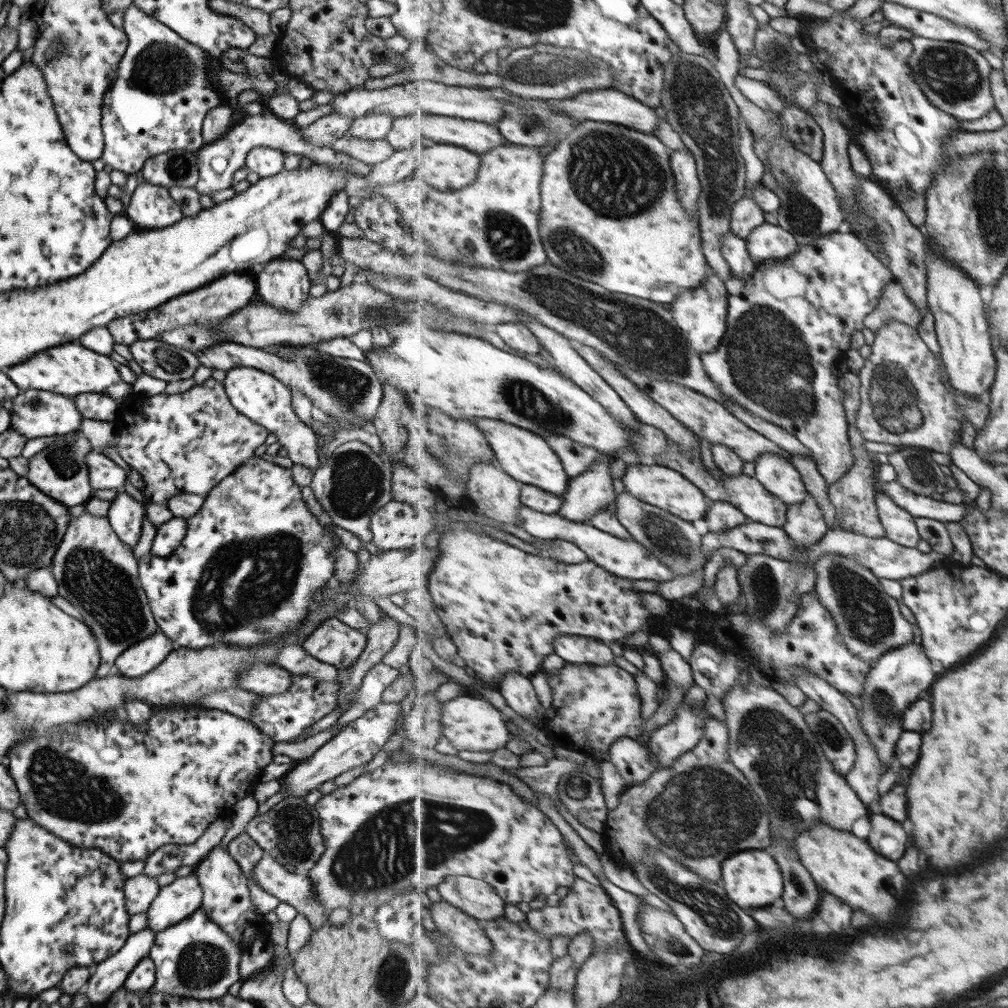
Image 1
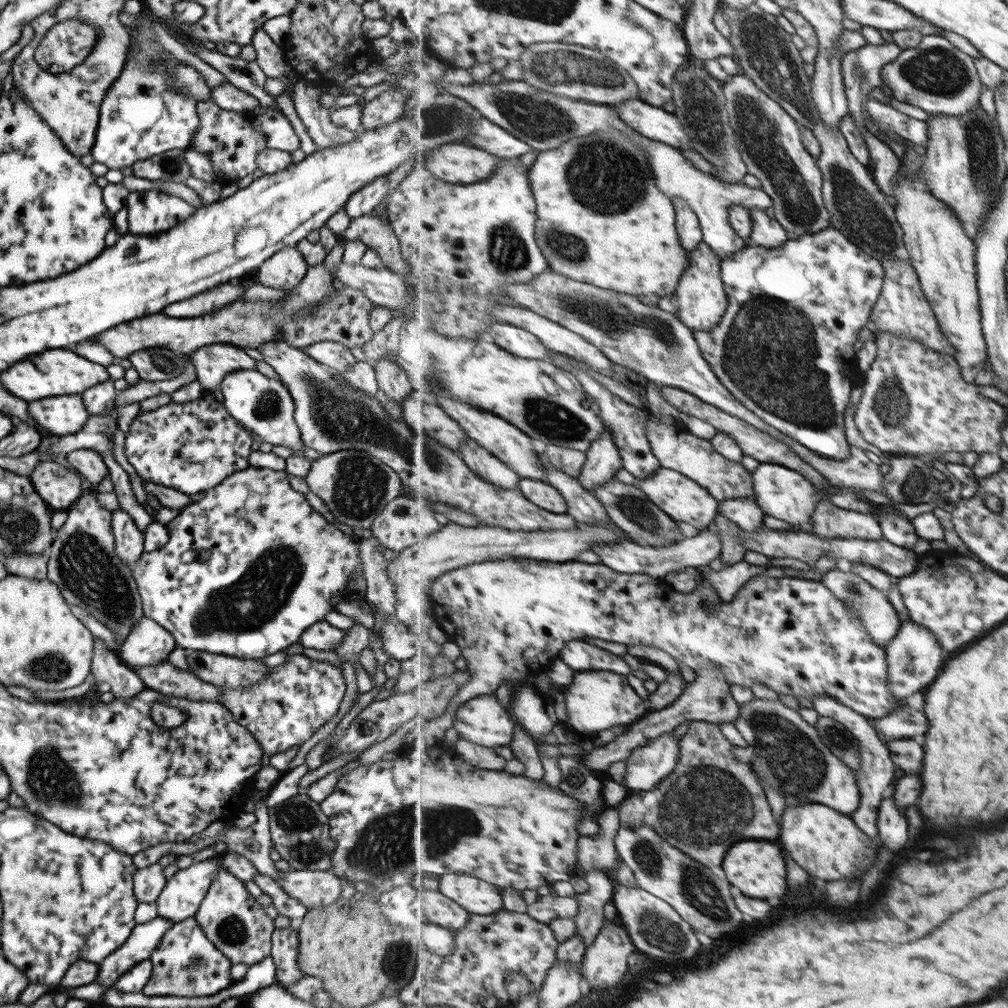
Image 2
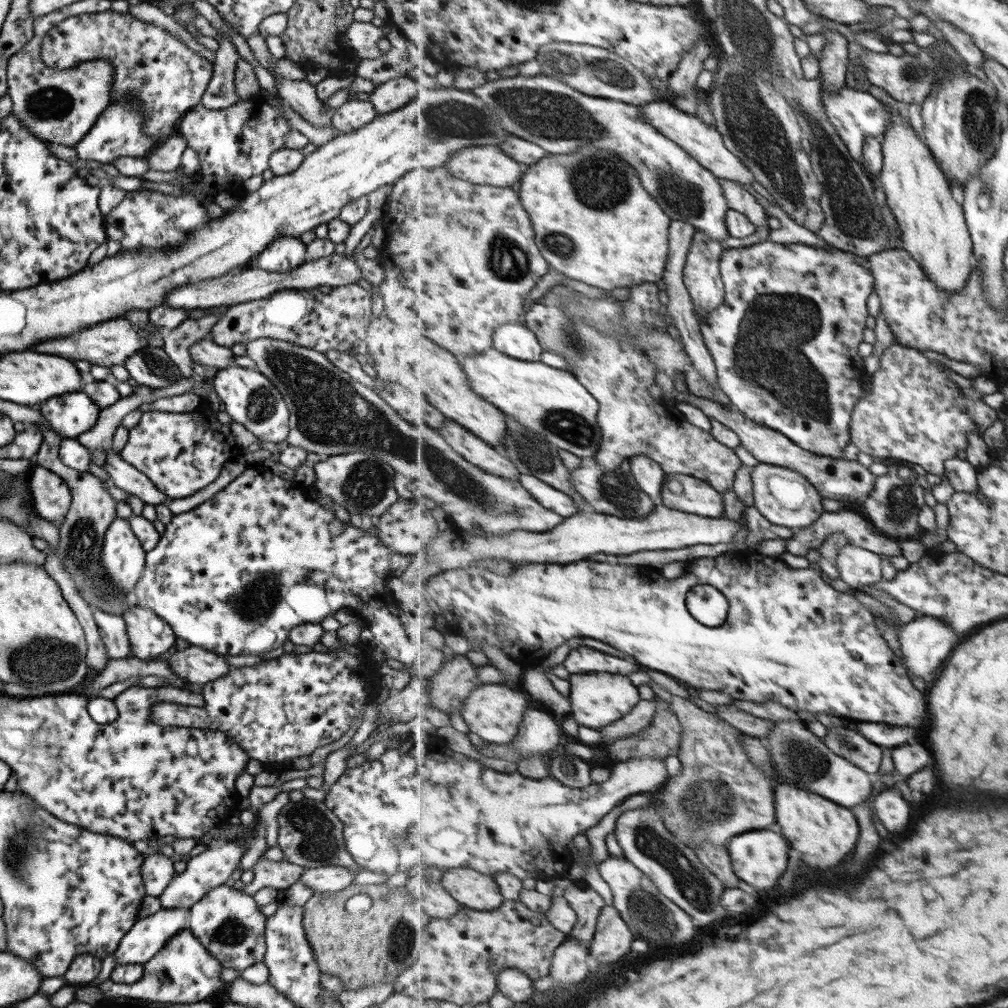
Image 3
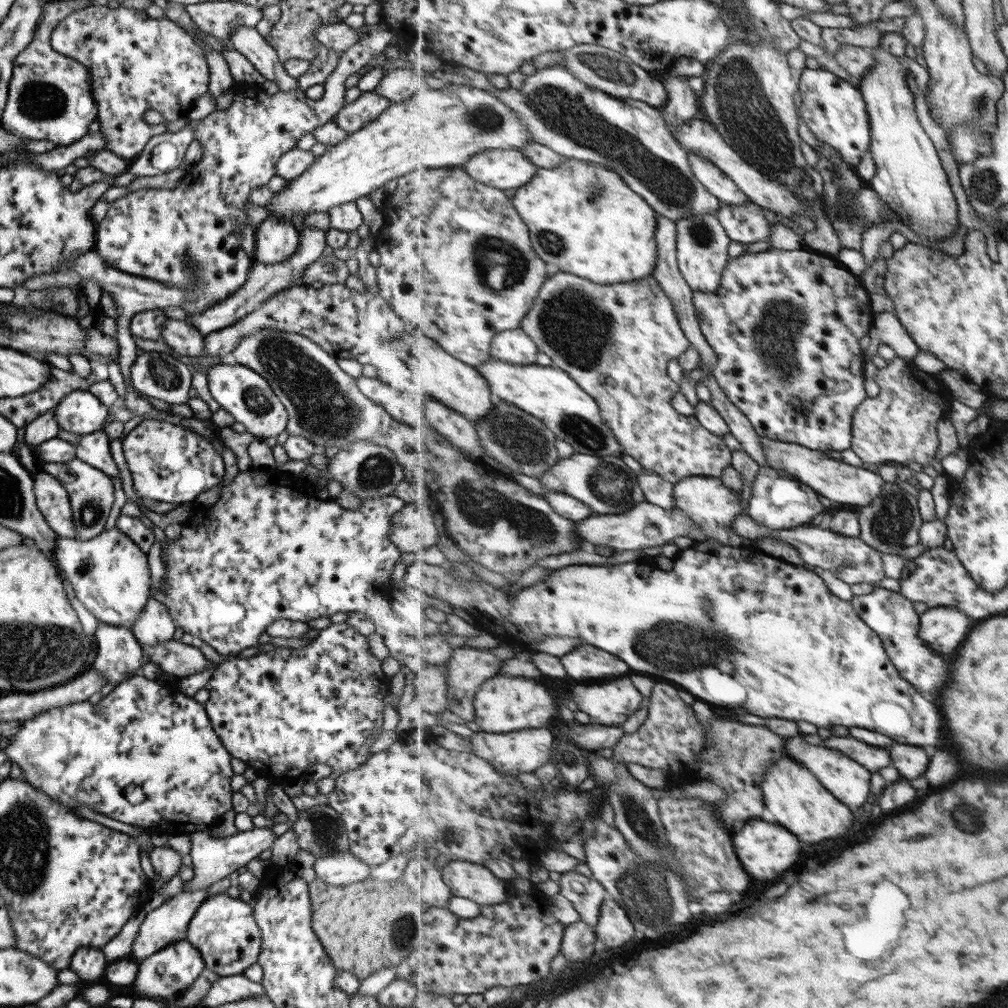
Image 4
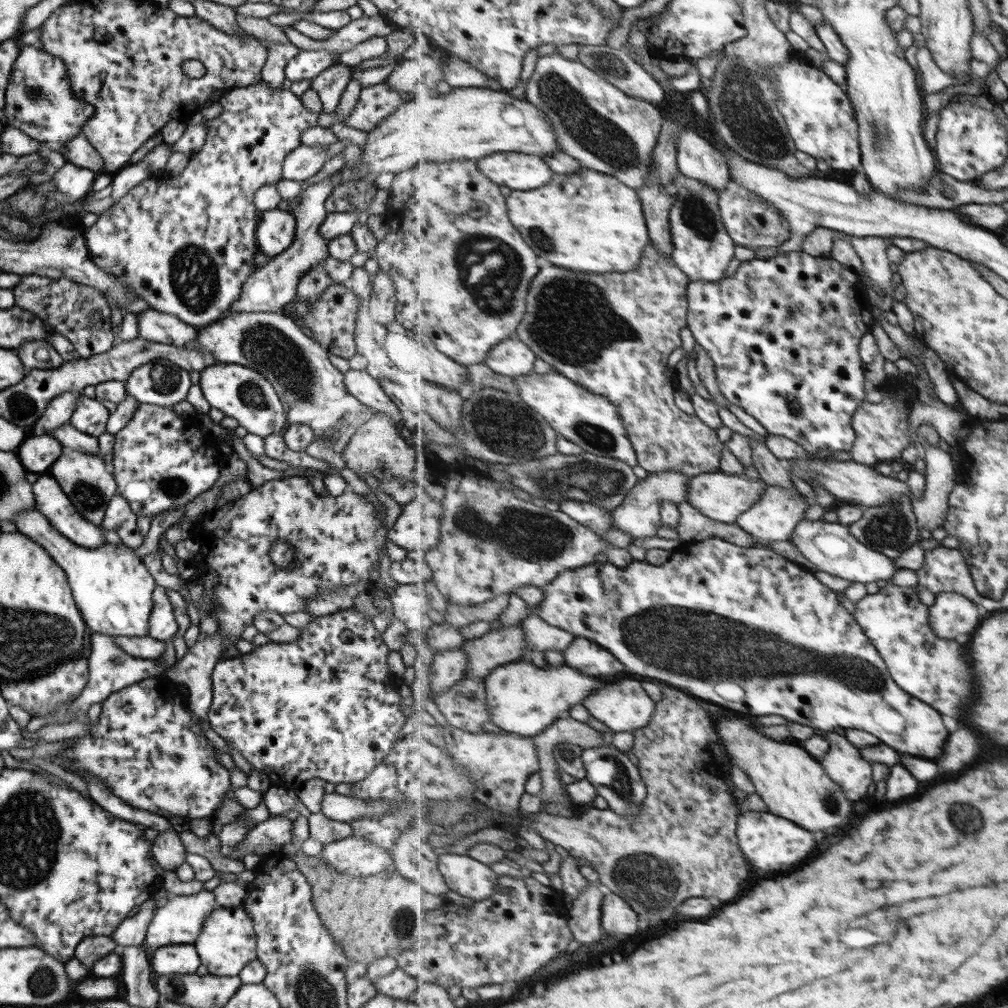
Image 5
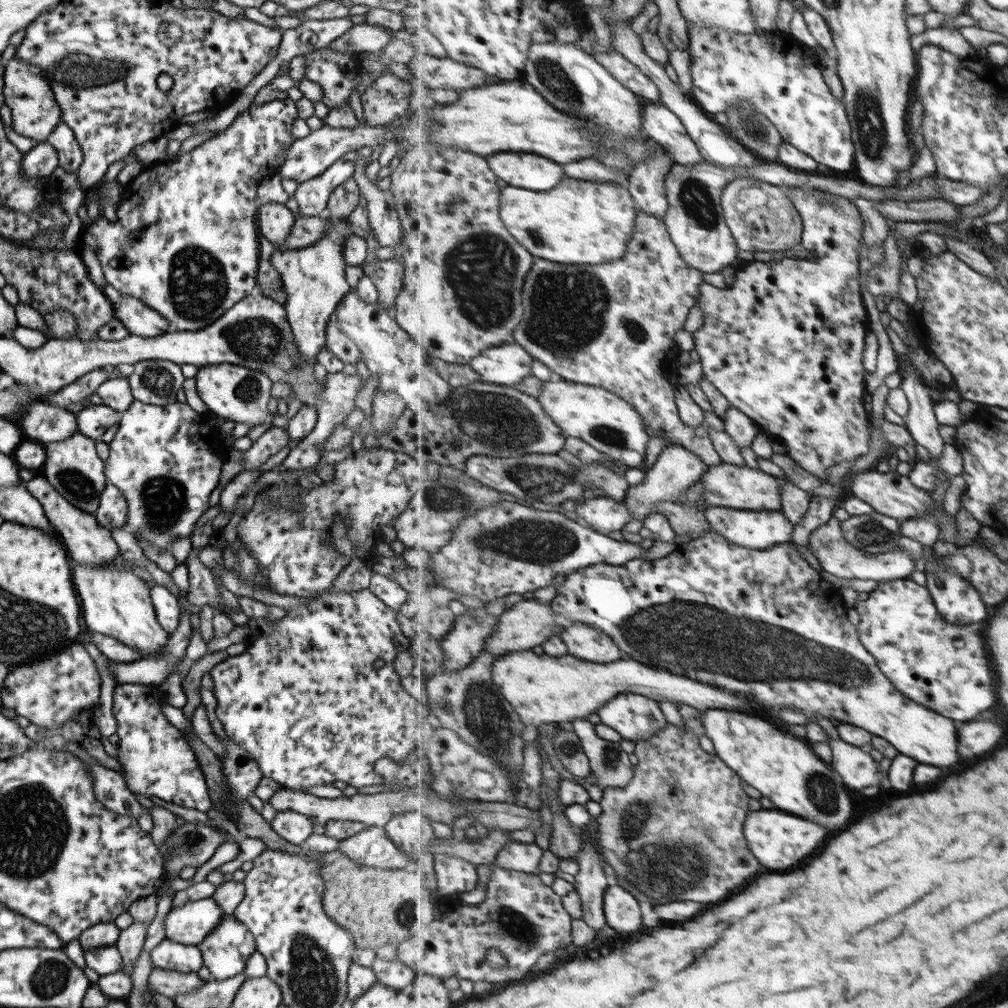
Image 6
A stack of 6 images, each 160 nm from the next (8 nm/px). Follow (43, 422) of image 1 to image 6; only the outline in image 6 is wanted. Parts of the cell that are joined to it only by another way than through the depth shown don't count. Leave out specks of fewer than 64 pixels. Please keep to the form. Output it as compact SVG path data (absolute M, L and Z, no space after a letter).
M87 403L77 413L76 430L87 438L99 440L105 429L117 423L119 419L120 413L116 410L103 404Z

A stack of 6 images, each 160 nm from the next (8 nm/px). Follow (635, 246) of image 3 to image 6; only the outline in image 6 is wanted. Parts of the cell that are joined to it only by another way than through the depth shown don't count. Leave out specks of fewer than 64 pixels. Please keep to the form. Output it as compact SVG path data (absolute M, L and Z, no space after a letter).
M565 176L561 184L545 192L507 185L502 189L500 214L507 230L511 230L511 234L515 234L515 238L519 238L519 242L539 258L561 264L603 264L619 261L627 254L627 246L635 233L638 209L628 186Z

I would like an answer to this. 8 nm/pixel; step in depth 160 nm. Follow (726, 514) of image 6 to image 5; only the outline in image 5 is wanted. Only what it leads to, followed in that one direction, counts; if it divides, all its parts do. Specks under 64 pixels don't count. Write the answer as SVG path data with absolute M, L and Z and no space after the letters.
M767 485L761 500L751 509L738 517L736 522L744 531L752 534L760 544L769 544L771 541L791 541L799 524L806 518L810 510L807 498L799 490L792 491L783 487Z

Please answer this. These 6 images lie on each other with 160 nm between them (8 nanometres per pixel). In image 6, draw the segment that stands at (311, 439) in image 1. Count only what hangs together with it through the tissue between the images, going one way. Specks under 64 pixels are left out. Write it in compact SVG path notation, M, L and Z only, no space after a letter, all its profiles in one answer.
M222 363L199 367L194 378L199 398L218 418L247 426L261 426L271 421L272 412L269 412L268 404L272 382L266 374L243 366Z

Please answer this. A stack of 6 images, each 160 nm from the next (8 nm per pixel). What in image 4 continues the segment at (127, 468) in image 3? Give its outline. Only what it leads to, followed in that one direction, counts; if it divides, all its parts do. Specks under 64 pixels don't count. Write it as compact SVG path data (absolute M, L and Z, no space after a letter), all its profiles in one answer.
M101 430L92 432L91 434L81 434L79 443L74 446L75 456L109 476L119 477L117 466L113 462L111 453L109 452L109 439Z

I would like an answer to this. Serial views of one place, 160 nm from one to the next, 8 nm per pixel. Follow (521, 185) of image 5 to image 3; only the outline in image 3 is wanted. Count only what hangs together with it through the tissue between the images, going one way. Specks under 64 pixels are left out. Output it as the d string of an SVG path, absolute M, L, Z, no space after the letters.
M499 145L461 149L445 166L455 178L467 180L476 186L510 187L515 182L521 182L525 174L521 172L519 162Z

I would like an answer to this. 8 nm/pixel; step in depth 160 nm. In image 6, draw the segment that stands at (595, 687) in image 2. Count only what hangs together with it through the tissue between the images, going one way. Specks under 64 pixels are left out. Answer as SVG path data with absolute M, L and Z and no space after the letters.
M619 694L598 712L603 725L614 729L622 739L645 741L653 738L668 723L659 702L641 694Z

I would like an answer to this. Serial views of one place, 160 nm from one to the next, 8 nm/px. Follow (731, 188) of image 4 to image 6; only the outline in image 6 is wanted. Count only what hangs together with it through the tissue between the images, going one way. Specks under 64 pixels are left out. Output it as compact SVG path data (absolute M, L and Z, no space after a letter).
M643 100L643 104L646 136L666 148L676 163L699 164L706 161L677 114L660 101L649 101L646 105Z

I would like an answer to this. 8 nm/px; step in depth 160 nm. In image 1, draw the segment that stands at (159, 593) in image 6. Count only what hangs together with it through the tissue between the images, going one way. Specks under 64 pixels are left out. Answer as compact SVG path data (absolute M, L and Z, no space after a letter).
M157 630L123 650L114 660L114 667L117 674L135 678L153 670L173 648L173 642Z

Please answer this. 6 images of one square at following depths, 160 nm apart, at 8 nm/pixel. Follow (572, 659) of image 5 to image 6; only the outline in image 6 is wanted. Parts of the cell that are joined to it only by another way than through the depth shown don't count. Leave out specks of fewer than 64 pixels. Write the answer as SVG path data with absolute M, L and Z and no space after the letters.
M571 624L562 632L561 638L568 646L568 654L589 662L617 662L625 658L621 648L602 630L588 624Z

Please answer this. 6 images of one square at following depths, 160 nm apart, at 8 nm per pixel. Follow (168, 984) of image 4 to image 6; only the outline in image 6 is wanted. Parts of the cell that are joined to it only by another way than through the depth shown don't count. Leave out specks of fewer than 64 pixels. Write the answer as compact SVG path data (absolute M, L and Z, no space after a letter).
M164 938L149 954L153 966L162 970L197 973L202 966L202 956L196 945L173 942Z

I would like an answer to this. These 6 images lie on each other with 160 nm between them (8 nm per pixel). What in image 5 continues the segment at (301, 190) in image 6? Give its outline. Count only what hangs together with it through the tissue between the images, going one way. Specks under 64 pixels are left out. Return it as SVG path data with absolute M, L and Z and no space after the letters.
M340 172L332 174L317 183L309 185L303 191L299 205L291 212L295 220L294 237L291 245L284 252L269 259L265 266L256 267L247 276L241 286L239 298L233 301L226 310L229 312L279 312L287 302L295 300L295 289L299 279L311 267L321 263L328 257L327 241L319 237L319 225L328 214L324 207L324 198L333 190L332 184L338 179Z

